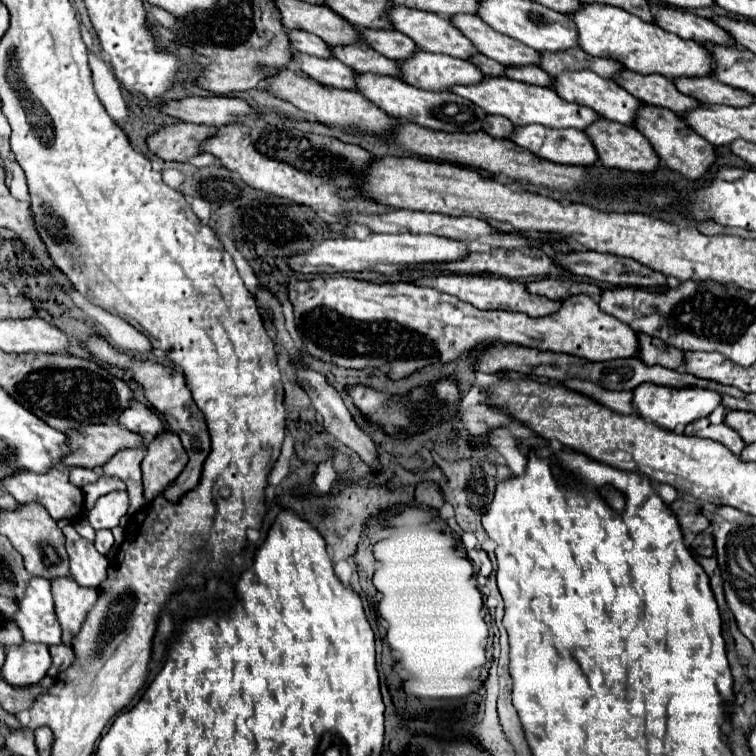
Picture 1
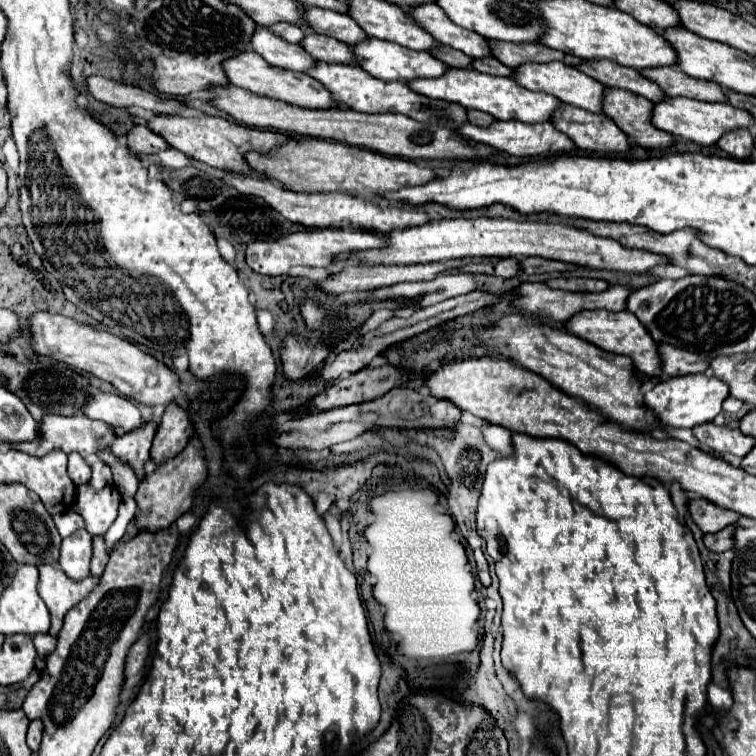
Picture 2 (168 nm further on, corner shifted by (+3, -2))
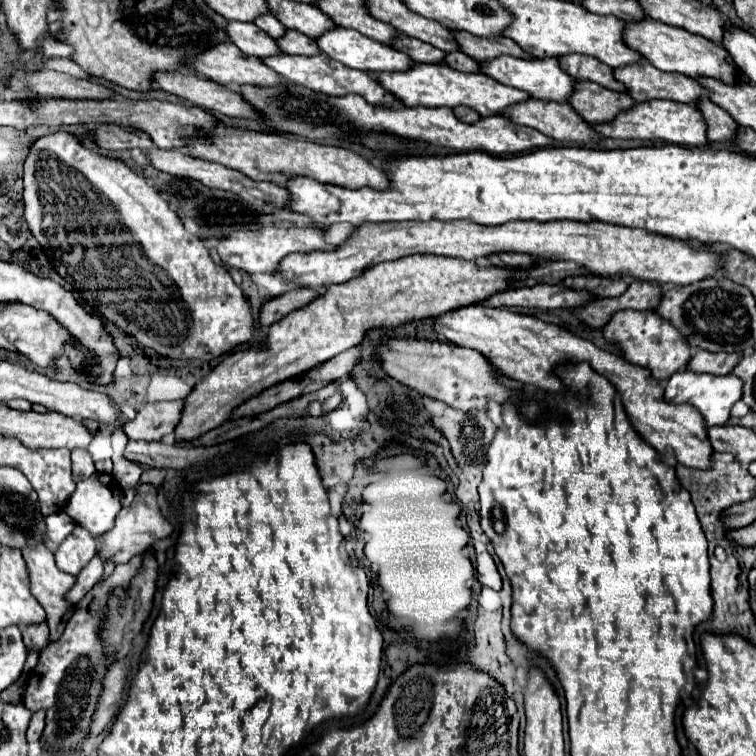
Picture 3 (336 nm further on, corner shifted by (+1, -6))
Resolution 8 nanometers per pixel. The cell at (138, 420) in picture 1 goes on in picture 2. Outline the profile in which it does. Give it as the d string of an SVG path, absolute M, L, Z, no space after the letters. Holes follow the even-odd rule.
M98 392L90 394L90 400L84 406L84 414L92 420L102 420L112 426L120 426L124 432L130 432L142 424L138 408L118 394Z

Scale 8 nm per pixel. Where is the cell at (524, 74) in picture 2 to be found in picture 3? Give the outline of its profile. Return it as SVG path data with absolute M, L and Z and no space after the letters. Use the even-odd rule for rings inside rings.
M502 56L502 58L494 58L488 62L482 62L482 74L488 74L492 78L496 78L498 82L524 90L530 96L538 98L538 100L552 100L552 102L568 102L570 94L574 94L574 84L576 80L570 78L568 74L564 74L564 70L558 64L558 58L542 58L542 60L518 60L514 56Z

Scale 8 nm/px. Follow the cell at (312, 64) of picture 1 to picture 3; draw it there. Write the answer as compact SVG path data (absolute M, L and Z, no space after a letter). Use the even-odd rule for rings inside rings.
M230 22L226 30L230 34L230 40L248 56L270 58L282 54L278 42L252 22Z

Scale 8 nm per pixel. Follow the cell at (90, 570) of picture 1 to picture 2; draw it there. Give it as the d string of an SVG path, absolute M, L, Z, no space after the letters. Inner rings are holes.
M76 530L72 536L62 540L60 548L60 568L72 580L82 580L90 576L92 560L92 536L86 530Z

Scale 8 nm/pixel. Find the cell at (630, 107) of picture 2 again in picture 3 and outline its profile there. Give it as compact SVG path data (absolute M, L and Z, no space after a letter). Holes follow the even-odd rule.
M576 82L570 106L590 124L610 124L622 110L636 106L636 100L630 94L618 94L596 82Z

